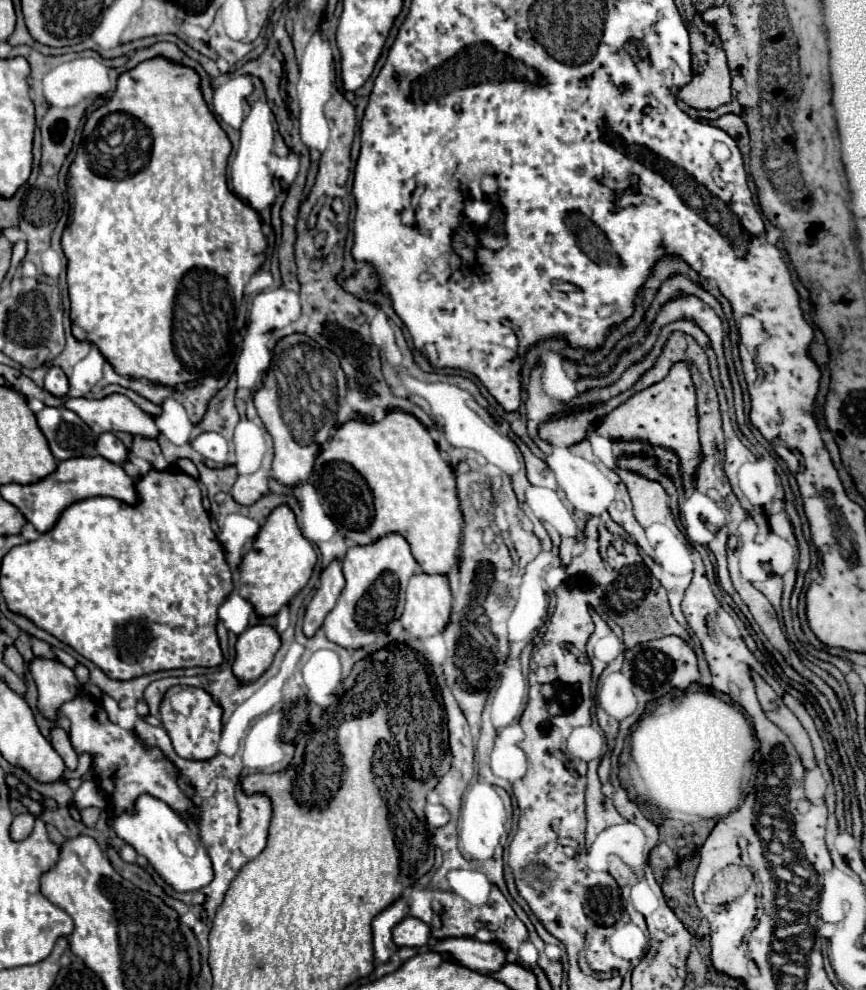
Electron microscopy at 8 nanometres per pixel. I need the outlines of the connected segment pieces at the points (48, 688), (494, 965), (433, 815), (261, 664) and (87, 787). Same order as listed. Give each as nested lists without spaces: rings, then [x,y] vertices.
[[[34,658],[28,670],[38,686],[38,710],[46,718],[54,718],[60,704],[72,700],[80,692],[74,672],[56,658]]]
[[[446,938],[434,944],[434,950],[448,950],[460,958],[464,966],[472,966],[484,974],[494,974],[508,964],[508,950],[498,942],[480,942],[476,938]]]
[[[426,804],[426,820],[430,826],[440,828],[448,822],[448,818],[450,818],[450,814],[442,804]]]
[[[256,624],[246,628],[236,642],[234,674],[240,682],[256,680],[270,664],[280,648],[280,634],[270,624]]]
[[[84,780],[80,788],[74,792],[74,802],[78,808],[106,806],[106,794],[96,780]]]

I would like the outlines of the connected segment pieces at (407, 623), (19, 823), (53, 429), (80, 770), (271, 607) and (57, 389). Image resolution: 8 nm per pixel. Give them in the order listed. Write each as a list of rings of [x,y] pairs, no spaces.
[[[420,572],[410,578],[402,626],[416,638],[438,634],[452,612],[452,592],[446,576]]]
[[[20,814],[20,816],[14,816],[14,822],[10,826],[10,838],[20,842],[24,838],[30,836],[32,828],[34,828],[34,816],[32,814]]]
[[[46,406],[36,414],[36,420],[56,460],[68,460],[96,452],[92,430],[72,410]]]
[[[82,754],[79,756],[78,767],[76,770],[66,769],[66,774],[63,774],[63,780],[75,779],[82,777],[90,769],[92,758],[89,754]]]
[[[280,504],[264,520],[264,526],[258,532],[254,546],[242,558],[238,594],[248,602],[252,602],[254,610],[260,616],[278,614],[278,610],[306,586],[314,564],[316,564],[316,552],[312,544],[302,536],[294,512],[286,504]]]
[[[50,366],[46,372],[44,388],[52,392],[54,396],[66,396],[68,394],[68,376],[64,374],[64,370],[58,366]]]

